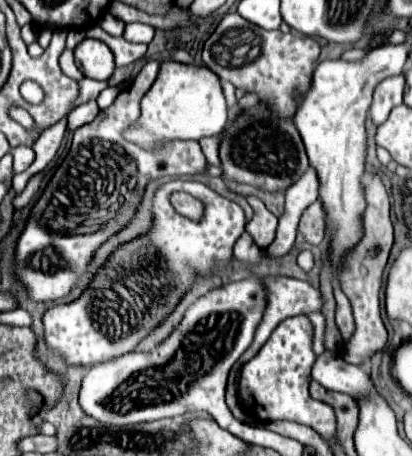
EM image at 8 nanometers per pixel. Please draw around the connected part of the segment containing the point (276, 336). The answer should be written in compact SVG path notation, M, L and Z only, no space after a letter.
M306 315L287 318L272 332L260 352L242 366L238 392L244 406L258 416L262 422L270 420L294 420L294 422L310 422L322 438L334 440L336 434L336 414L334 408L326 402L314 400L308 392L308 378L312 374L312 366L316 362L316 354L312 350L314 328Z

